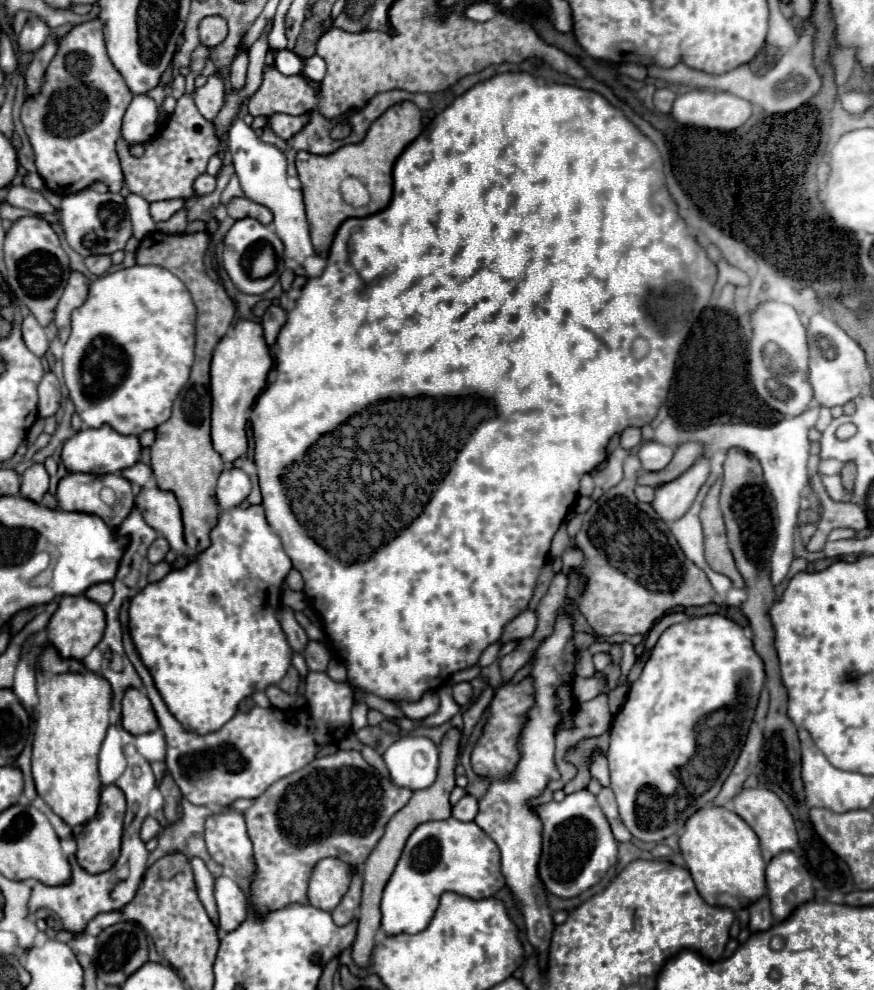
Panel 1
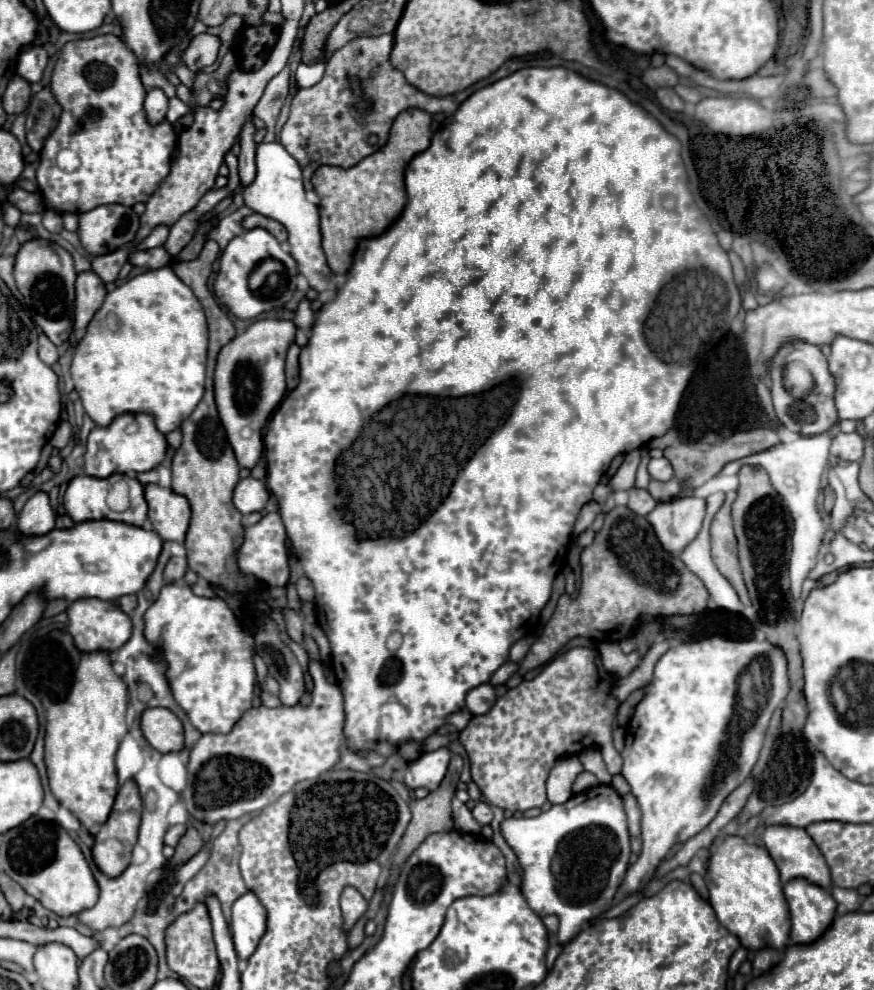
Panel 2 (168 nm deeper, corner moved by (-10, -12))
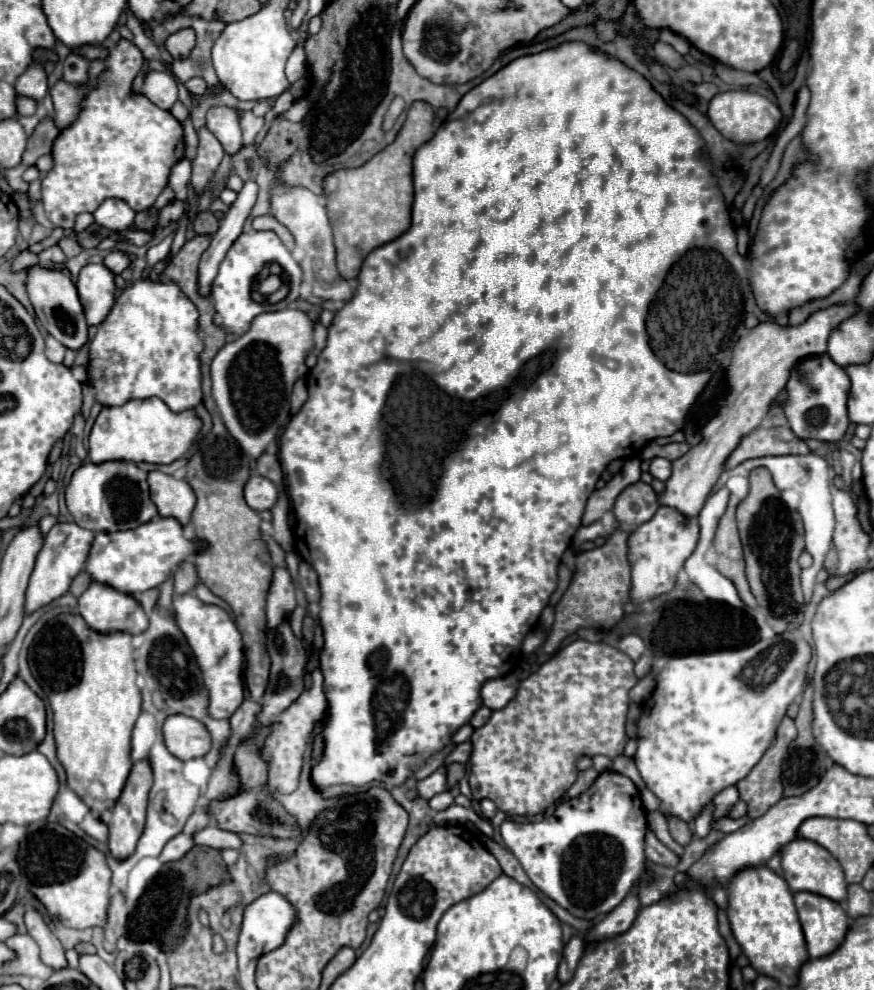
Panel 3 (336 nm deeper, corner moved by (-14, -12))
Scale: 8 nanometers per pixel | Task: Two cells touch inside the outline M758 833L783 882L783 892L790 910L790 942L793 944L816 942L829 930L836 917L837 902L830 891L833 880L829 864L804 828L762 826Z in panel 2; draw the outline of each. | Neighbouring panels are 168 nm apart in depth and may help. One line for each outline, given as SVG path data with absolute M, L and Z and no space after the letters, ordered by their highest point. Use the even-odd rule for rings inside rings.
M773 825L762 826L758 833L761 836L761 842L765 844L766 851L770 854L771 860L774 860L774 864L778 868L781 882L785 883L795 880L795 878L803 878L803 880L810 882L810 884L816 884L824 890L830 890L833 887L829 864L826 863L824 855L814 840L810 838L806 829Z
M795 878L783 883L783 892L790 910L790 942L812 944L819 940L836 917L837 902L831 891Z

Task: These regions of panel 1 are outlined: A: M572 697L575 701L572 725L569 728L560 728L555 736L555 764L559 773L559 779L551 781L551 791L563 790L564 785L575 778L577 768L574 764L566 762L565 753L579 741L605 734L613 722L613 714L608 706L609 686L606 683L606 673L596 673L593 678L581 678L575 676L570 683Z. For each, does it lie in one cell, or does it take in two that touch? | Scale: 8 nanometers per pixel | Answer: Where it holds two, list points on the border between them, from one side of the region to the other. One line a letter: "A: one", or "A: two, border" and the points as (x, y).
A: two, border (607, 693), (600, 691), (586, 701), (575, 703)

